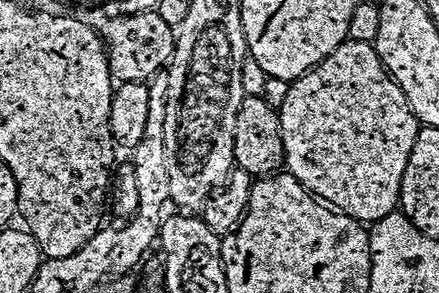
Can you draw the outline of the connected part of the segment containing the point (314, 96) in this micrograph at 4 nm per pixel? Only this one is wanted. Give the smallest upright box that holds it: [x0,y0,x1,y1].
[278,40,418,222]

